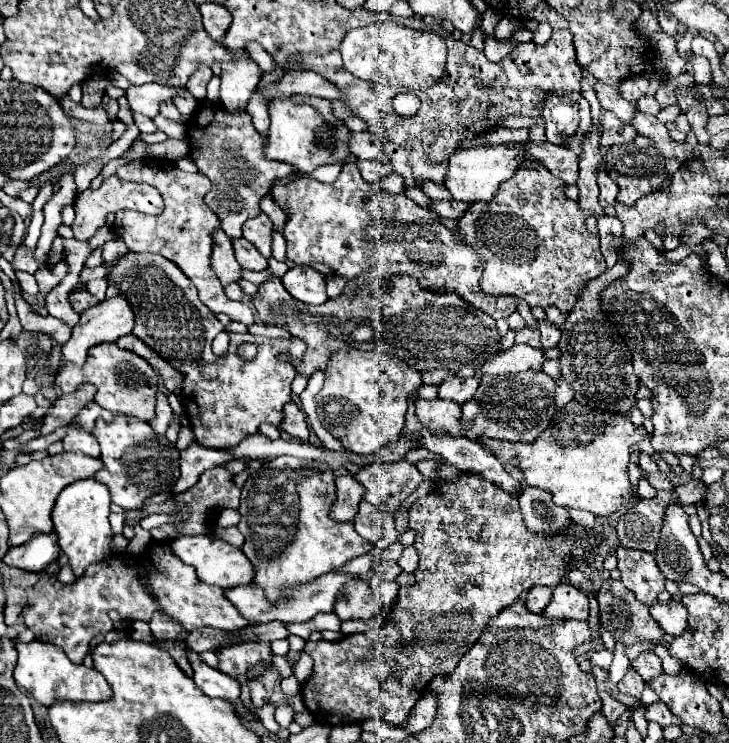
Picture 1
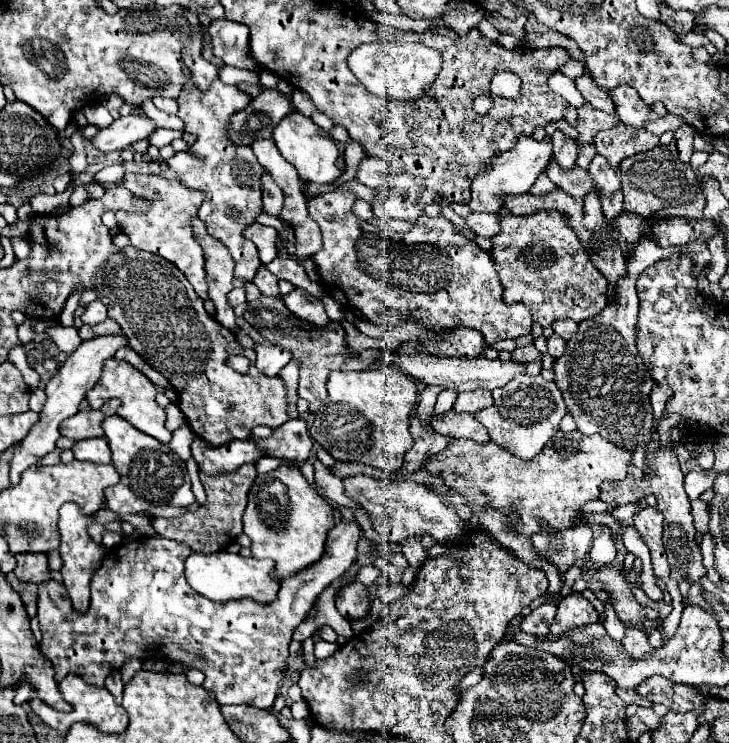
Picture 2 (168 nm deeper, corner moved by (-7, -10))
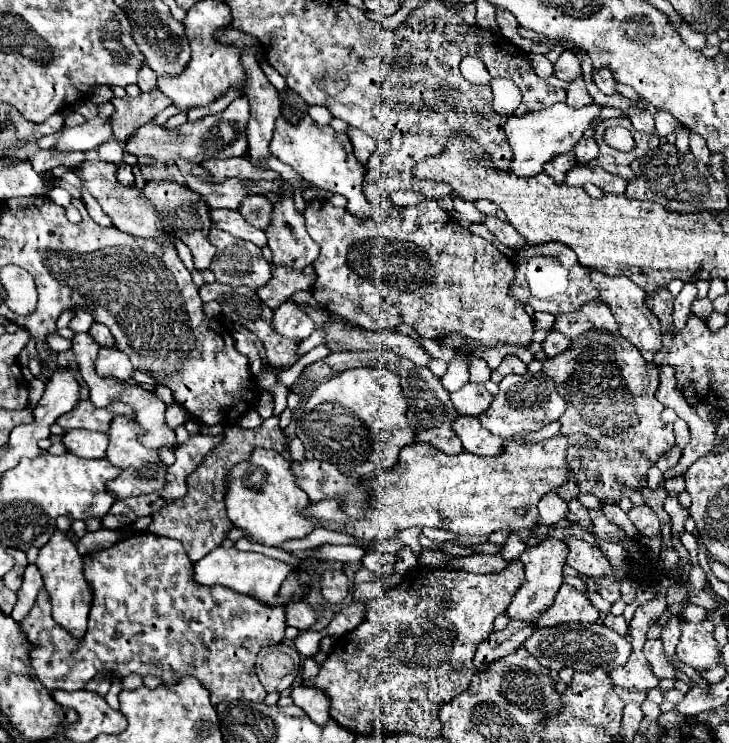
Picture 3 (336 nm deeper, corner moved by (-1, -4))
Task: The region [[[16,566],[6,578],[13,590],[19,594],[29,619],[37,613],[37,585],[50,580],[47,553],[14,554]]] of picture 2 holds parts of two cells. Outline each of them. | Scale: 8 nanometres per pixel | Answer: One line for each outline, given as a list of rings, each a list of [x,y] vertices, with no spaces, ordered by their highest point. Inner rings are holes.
[[[17,553],[14,554],[16,566],[14,573],[19,581],[42,584],[50,580],[47,553]]]
[[[14,571],[7,573],[6,578],[13,590],[21,597],[28,618],[33,618],[37,613],[37,585],[31,582],[19,581]]]

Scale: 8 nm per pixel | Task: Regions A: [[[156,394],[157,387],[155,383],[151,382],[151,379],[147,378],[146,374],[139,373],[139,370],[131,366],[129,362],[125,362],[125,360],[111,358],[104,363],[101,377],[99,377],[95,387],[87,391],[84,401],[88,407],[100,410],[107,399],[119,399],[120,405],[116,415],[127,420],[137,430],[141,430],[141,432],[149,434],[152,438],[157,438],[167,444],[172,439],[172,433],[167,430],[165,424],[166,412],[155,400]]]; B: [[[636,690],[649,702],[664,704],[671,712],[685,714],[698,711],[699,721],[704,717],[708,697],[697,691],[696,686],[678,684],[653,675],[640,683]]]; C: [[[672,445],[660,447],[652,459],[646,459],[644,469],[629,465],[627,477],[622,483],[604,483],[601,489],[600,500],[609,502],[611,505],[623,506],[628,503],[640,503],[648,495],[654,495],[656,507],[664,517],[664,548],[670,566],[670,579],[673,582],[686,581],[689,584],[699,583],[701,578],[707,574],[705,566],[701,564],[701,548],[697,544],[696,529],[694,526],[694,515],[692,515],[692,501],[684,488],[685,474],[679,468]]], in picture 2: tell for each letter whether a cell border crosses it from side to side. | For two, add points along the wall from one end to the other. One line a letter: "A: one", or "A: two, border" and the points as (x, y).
A: one
B: one
C: one

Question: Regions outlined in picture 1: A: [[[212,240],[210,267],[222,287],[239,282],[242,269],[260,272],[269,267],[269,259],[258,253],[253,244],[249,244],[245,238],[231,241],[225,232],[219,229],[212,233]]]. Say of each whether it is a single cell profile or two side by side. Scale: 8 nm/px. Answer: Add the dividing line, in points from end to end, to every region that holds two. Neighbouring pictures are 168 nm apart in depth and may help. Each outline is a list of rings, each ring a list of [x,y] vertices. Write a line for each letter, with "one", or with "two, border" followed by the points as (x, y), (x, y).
A: two, border (232, 241), (233, 254), (241, 269)

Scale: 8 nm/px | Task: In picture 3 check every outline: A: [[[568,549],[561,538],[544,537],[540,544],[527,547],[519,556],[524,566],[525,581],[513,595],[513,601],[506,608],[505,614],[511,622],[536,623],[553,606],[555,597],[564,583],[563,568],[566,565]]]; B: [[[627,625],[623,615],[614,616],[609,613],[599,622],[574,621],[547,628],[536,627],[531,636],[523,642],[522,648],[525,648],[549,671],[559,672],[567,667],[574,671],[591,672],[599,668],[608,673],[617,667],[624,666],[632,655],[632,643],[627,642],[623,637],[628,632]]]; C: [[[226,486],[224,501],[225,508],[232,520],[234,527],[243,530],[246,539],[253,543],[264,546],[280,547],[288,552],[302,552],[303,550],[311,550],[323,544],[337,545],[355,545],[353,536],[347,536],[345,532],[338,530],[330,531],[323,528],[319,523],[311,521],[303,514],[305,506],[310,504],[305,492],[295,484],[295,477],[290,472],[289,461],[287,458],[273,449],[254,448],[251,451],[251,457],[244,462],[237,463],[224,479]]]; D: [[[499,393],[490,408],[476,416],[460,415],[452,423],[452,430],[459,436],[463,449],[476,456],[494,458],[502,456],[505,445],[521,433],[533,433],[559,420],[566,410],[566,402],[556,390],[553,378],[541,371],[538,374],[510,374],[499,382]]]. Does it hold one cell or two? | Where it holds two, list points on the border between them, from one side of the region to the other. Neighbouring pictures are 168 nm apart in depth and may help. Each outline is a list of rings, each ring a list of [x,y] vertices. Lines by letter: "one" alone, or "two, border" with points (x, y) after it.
A: one
B: two, border (599, 621), (611, 627), (622, 635)
C: two, border (315, 522), (308, 533), (302, 537), (286, 539), (279, 546)
D: two, border (478, 417), (485, 427), (507, 441)

